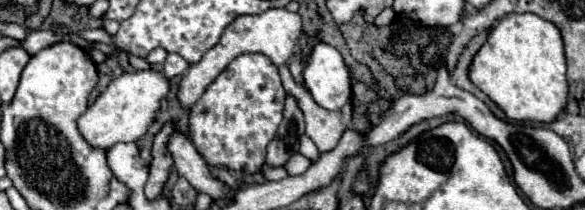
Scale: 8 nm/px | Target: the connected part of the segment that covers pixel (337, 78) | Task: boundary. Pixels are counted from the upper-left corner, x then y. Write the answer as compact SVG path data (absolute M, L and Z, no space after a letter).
M316 42L304 58L304 86L326 110L340 110L352 96L348 68L336 48Z

